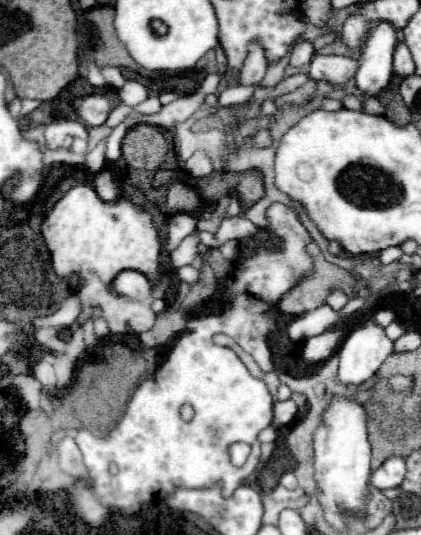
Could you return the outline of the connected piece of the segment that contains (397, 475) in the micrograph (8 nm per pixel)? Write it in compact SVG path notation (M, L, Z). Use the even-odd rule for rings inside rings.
M389 458L385 460L371 476L371 484L379 490L387 490L387 488L395 488L403 482L405 478L405 460L403 458Z

